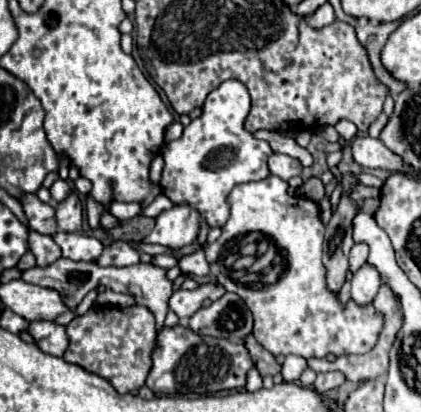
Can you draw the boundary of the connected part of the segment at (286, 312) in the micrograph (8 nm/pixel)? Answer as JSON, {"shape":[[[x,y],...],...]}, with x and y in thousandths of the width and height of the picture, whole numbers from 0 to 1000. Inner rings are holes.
{"shape":[[[637,427],[632,437],[613,437],[613,442],[589,442],[589,447],[570,447],[570,451],[561,451],[561,456],[546,466],[546,476],[542,476],[542,495],[546,495],[546,529],[542,529],[542,539],[527,549],[527,573],[523,573],[513,587],[494,592],[485,612],[489,612],[489,631],[494,631],[494,641],[499,641],[499,665],[513,675],[513,684],[527,689],[542,709],[565,714],[565,718],[584,733],[584,743],[594,748],[594,757],[599,757],[599,767],[603,767],[603,801],[599,801],[603,820],[608,820],[608,825],[613,825],[637,854],[646,854],[651,864],[660,864],[660,859],[675,859],[675,864],[684,864],[684,859],[703,859],[703,864],[717,864],[717,869],[774,869],[779,859],[817,864],[817,859],[865,859],[865,854],[874,854],[874,850],[893,835],[898,811],[903,811],[903,801],[907,801],[907,767],[888,752],[884,738],[879,738],[879,743],[846,743],[841,733],[827,733],[822,743],[812,743],[812,738],[803,733],[803,723],[774,699],[774,655],[770,655],[770,646],[765,646],[770,544],[765,544],[765,534],[760,534],[760,500],[755,500],[751,490],[741,490],[736,481],[689,476],[689,471],[684,471],[684,442],[675,442],[675,437],[660,432],[660,427]],[[613,573],[632,573],[632,578],[641,578],[641,587],[646,587],[651,602],[656,602],[656,636],[660,636],[660,641],[646,646],[646,655],[656,650],[656,675],[637,675],[637,684],[603,684],[603,689],[618,689],[618,694],[589,694],[594,684],[565,684],[565,680],[556,675],[551,641],[556,641],[556,631],[570,626],[570,621],[608,617],[608,612],[613,612]]]}

